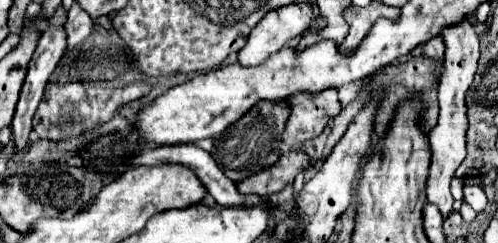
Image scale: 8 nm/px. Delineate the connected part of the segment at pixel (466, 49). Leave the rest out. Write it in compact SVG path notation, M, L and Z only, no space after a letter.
M463 19L459 25L449 25L443 29L445 41L445 71L439 81L439 123L429 133L429 147L431 147L431 165L429 177L425 183L425 199L439 207L443 219L449 217L453 197L449 193L449 183L455 169L465 159L465 131L467 131L467 115L465 115L465 93L473 81L477 59L479 59L479 37L473 31L469 19Z

